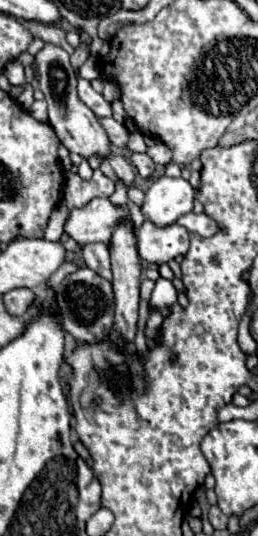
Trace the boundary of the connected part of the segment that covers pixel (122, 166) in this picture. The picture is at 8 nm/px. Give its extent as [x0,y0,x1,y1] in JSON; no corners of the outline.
[109,154,135,184]

